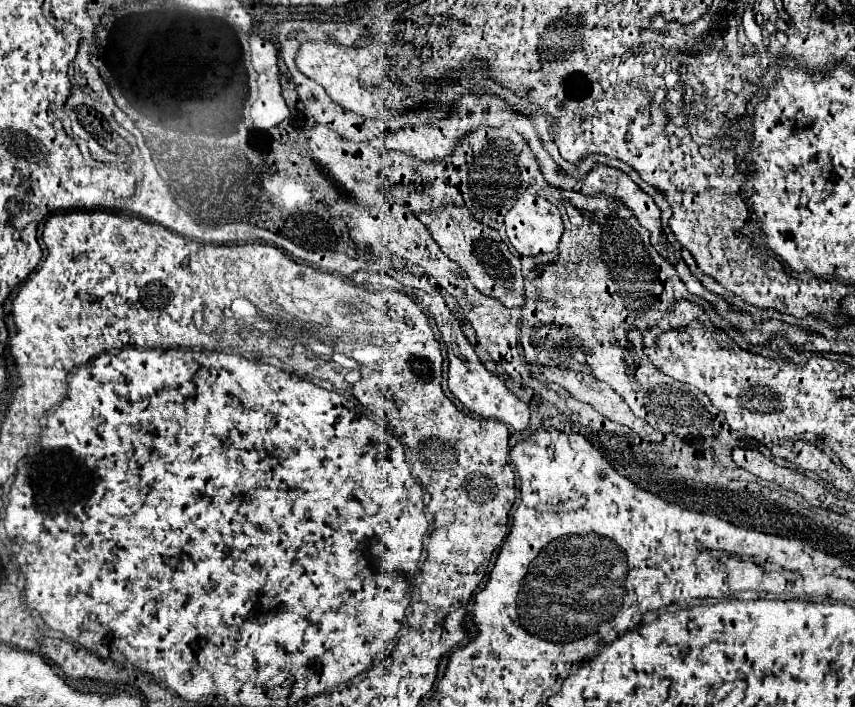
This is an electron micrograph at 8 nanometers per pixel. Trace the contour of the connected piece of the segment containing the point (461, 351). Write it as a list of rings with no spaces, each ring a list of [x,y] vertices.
[[[454,317],[456,323],[446,323],[444,327],[438,327],[442,341],[446,343],[446,355],[448,355],[448,389],[452,391],[452,395],[470,411],[478,413],[484,419],[498,419],[506,425],[512,425],[516,431],[524,431],[530,423],[530,409],[526,403],[522,403],[514,393],[508,391],[508,387],[496,377],[492,375],[482,361],[478,359],[478,355],[474,353],[474,347],[468,345],[460,333],[456,331],[460,329],[459,321]]]

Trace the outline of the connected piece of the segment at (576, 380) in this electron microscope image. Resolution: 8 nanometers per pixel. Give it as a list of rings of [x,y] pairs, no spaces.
[[[552,367],[552,369],[542,369],[542,373],[546,375],[546,379],[548,381],[554,381],[554,383],[558,383],[560,387],[564,387],[574,399],[578,399],[578,401],[582,401],[582,403],[588,403],[588,405],[592,405],[598,413],[602,413],[604,417],[608,417],[610,421],[614,421],[614,423],[622,423],[622,425],[626,425],[626,427],[630,427],[630,429],[634,429],[644,441],[650,441],[650,443],[660,443],[660,441],[664,441],[664,433],[662,431],[658,431],[658,429],[654,429],[652,425],[648,425],[644,419],[640,419],[640,417],[636,417],[632,411],[630,411],[630,407],[626,405],[626,401],[612,389],[612,387],[608,387],[608,385],[604,385],[604,383],[600,383],[600,381],[596,381],[592,375],[584,375],[584,373],[574,373],[574,371],[570,371],[570,369],[558,369],[558,367]]]

